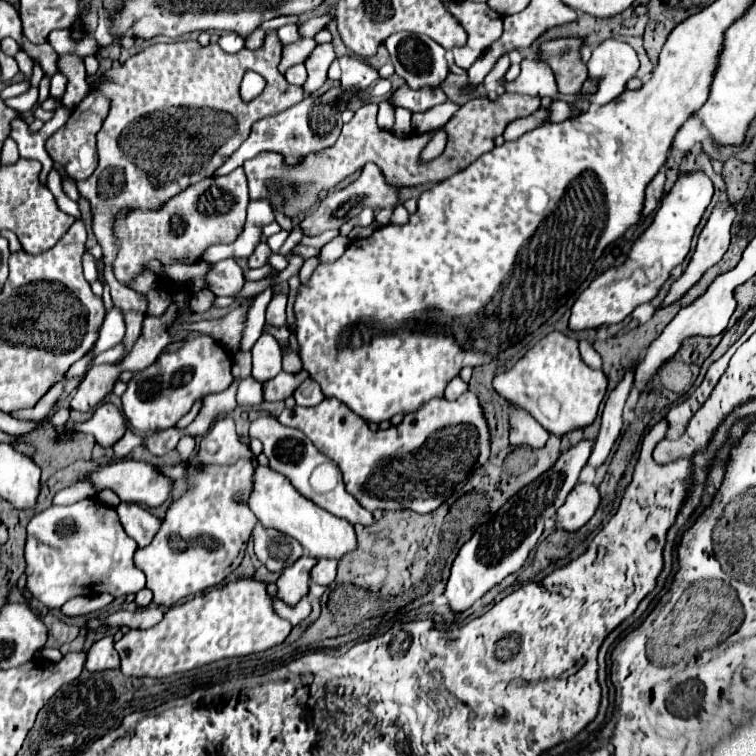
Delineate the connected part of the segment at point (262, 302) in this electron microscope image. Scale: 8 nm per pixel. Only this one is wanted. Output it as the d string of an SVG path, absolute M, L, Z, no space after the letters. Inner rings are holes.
M265 289L263 293L259 293L253 299L251 307L247 309L245 323L243 323L245 325L243 327L243 337L241 337L241 343L239 343L239 351L249 351L255 345L255 341L259 339L259 335L261 335L261 331L265 327L265 307L271 301L271 297L273 297L273 291Z

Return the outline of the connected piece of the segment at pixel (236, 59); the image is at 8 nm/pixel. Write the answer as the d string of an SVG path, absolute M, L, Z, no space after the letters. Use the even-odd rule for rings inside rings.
M267 33L265 45L257 51L241 49L239 53L225 53L217 43L203 47L197 39L173 41L173 43L155 43L145 47L143 51L129 57L123 67L109 69L105 73L105 81L99 83L99 89L105 97L109 97L109 115L97 133L97 151L99 151L99 167L95 173L84 181L77 182L77 189L89 202L93 211L93 233L103 249L103 265L105 265L105 281L109 283L113 305L121 313L129 313L135 309L137 313L147 313L147 297L135 293L133 289L121 285L113 275L113 261L119 253L119 243L115 237L115 225L119 211L135 211L135 209L161 209L171 197L179 195L181 189L187 189L193 183L199 183L223 165L223 161L233 155L233 151L243 143L249 135L251 125L267 115L281 113L295 103L299 103L305 93L289 85L285 77L277 71L279 65L281 43L277 33ZM245 71L255 71L265 77L267 87L261 93L261 99L253 99L251 103L243 103L239 97L239 83Z

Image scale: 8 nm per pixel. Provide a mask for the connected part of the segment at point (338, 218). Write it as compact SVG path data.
M367 163L359 175L357 181L353 181L351 185L347 185L345 189L341 191L335 191L335 193L329 193L317 211L313 211L311 215L307 215L303 221L301 221L301 229L305 231L305 235L319 235L327 229L339 229L343 223L347 223L349 219L353 219L355 215L359 215L365 207L369 209L375 209L375 213L379 215L379 221L385 225L389 223L389 217L395 209L399 201L399 187L389 183L385 173L375 165L375 163Z

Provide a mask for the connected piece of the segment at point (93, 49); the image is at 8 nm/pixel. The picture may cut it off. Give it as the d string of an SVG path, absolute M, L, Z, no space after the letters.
M91 35L91 37L85 37L79 45L77 45L77 53L79 55L97 55L97 49L99 49L99 43L97 39Z

